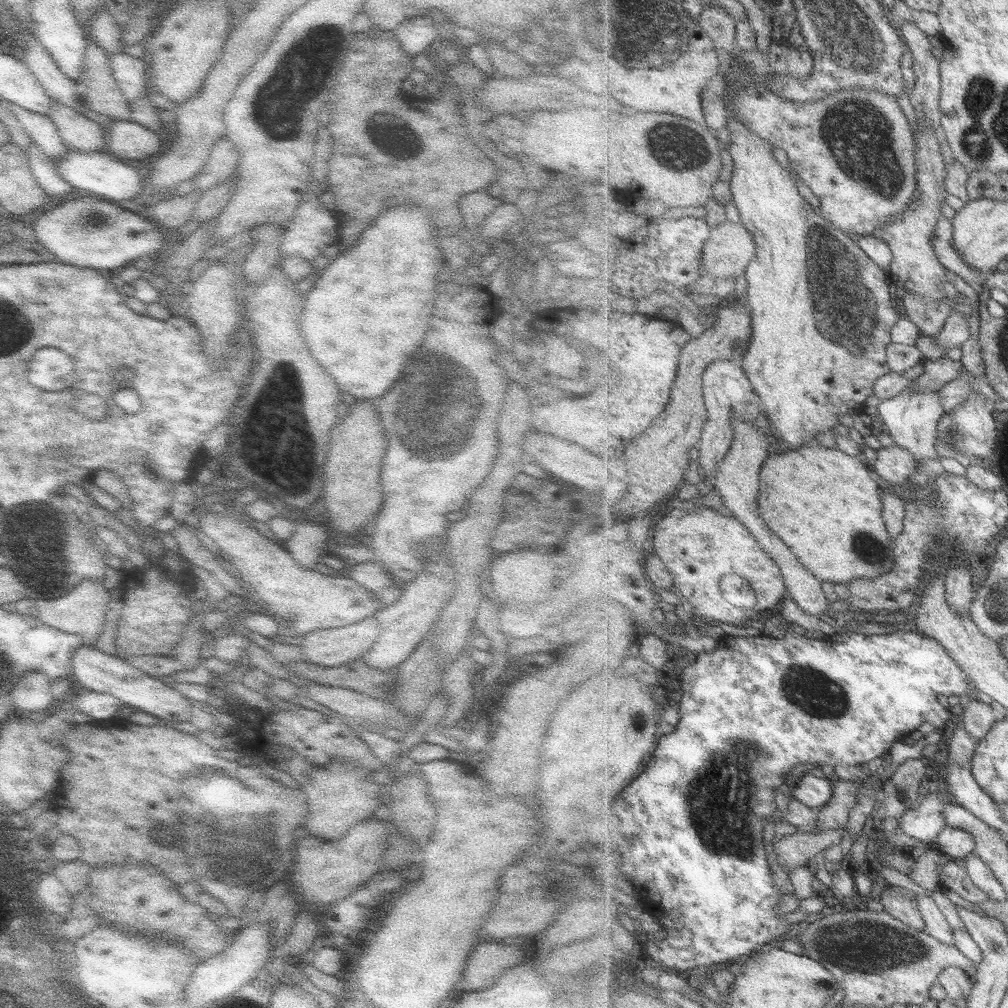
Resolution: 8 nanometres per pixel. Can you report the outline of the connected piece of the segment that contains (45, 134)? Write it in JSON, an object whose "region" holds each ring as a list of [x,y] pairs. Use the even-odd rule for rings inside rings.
{"region":[[[11,102],[14,114],[19,118],[22,126],[50,160],[56,161],[66,158],[69,148],[63,143],[60,133],[53,120],[46,114],[30,112]]]}

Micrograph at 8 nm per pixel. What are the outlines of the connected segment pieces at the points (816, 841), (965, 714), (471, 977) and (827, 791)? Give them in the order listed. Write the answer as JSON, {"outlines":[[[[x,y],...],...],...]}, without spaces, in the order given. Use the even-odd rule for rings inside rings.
{"outlines":[[[[847,828],[840,830],[820,832],[797,832],[792,835],[778,837],[774,843],[777,860],[782,865],[790,868],[789,874],[795,871],[795,868],[808,864],[812,858],[818,859],[824,850],[830,846],[840,846],[844,842],[844,834]]],[[[977,698],[966,701],[965,707],[958,711],[958,719],[965,725],[968,733],[977,742],[984,741],[992,728],[1000,721],[999,714],[991,704],[984,704]]],[[[484,942],[472,952],[464,970],[464,984],[452,992],[456,998],[464,990],[484,990],[496,984],[496,980],[512,966],[522,962],[524,954],[514,942]]],[[[806,773],[798,785],[789,788],[788,794],[792,794],[800,802],[811,806],[813,809],[828,806],[834,798],[835,779],[819,778],[811,773]]]]}

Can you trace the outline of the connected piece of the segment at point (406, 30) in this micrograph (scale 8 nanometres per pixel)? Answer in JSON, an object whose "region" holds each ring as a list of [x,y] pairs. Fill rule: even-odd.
{"region":[[[427,14],[403,20],[393,33],[402,50],[414,58],[425,55],[439,38],[437,25]]]}

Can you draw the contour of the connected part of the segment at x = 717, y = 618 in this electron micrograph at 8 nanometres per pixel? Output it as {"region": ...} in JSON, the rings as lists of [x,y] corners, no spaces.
{"region":[[[675,507],[657,524],[653,541],[653,551],[673,574],[675,588],[693,605],[694,612],[691,617],[702,617],[717,624],[735,626],[744,626],[746,620],[740,620],[742,616],[752,617],[752,610],[748,612],[744,607],[734,608],[732,604],[728,608],[726,598],[722,596],[722,586],[718,586],[728,574],[738,574],[750,580],[752,584],[758,584],[751,586],[757,594],[757,614],[778,606],[788,596],[785,576],[779,561],[764,550],[755,533],[736,516],[720,515],[710,507],[701,510]]]}

